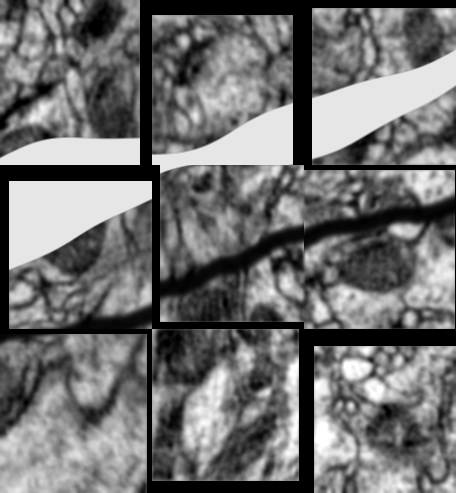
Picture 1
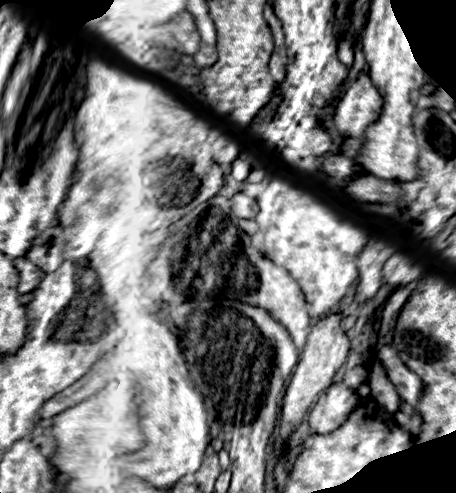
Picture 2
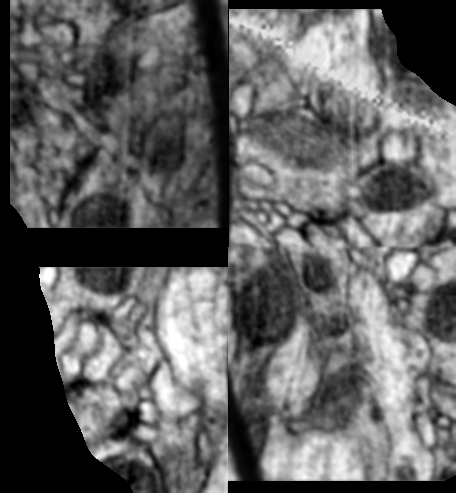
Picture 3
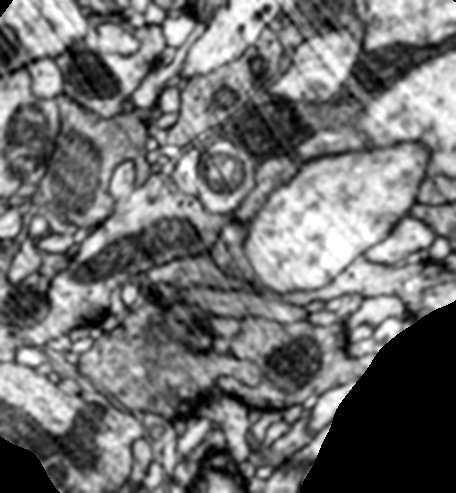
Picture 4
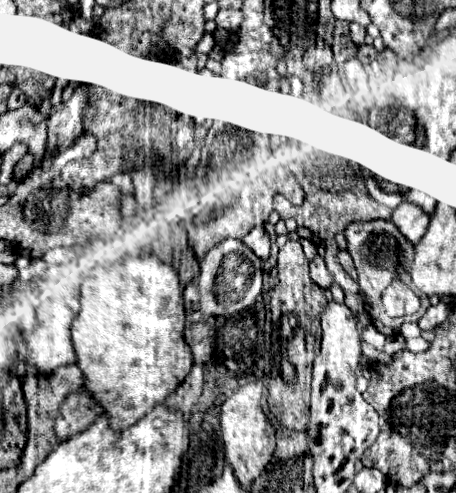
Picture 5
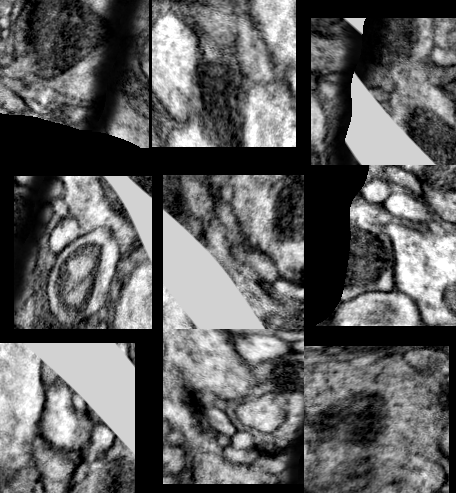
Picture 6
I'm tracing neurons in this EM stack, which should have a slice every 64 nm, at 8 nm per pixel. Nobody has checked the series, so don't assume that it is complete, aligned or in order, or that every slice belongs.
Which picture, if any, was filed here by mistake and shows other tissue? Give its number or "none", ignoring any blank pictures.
2

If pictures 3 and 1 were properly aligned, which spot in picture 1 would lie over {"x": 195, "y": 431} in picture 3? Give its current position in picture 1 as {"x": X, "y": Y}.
{"x": 30, "y": 361}

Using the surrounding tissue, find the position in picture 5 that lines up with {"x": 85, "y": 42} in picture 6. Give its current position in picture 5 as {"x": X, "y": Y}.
{"x": 402, "y": 420}

